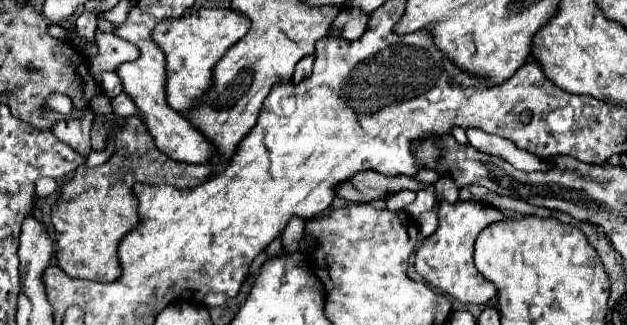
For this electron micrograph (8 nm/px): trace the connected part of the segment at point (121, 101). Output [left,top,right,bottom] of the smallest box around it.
[112,92,136,118]

